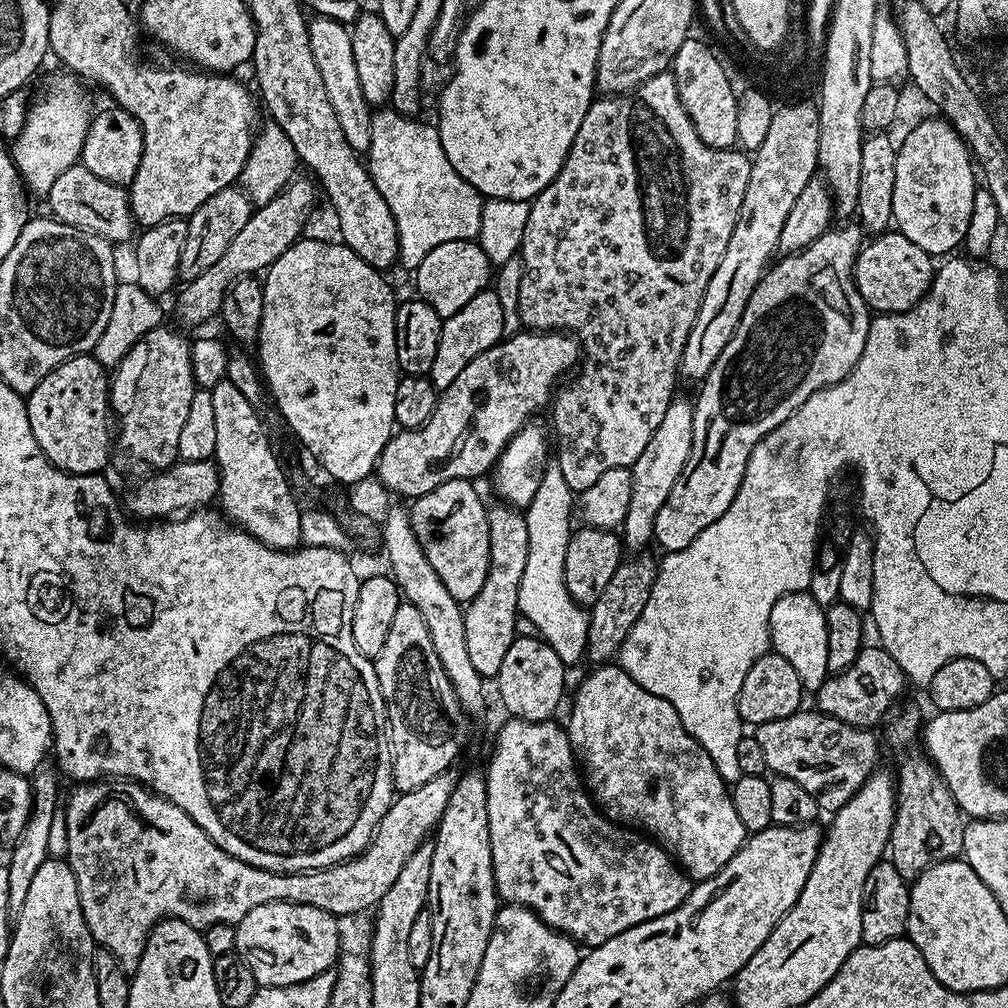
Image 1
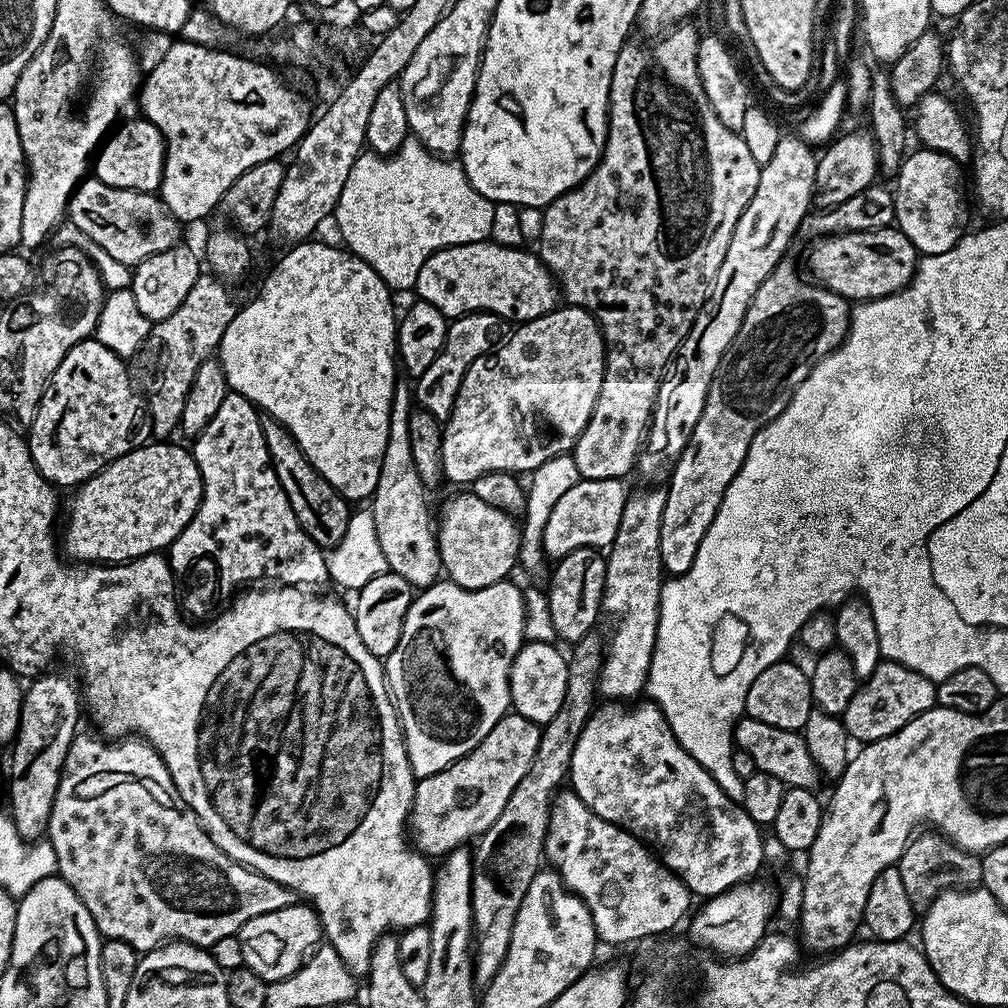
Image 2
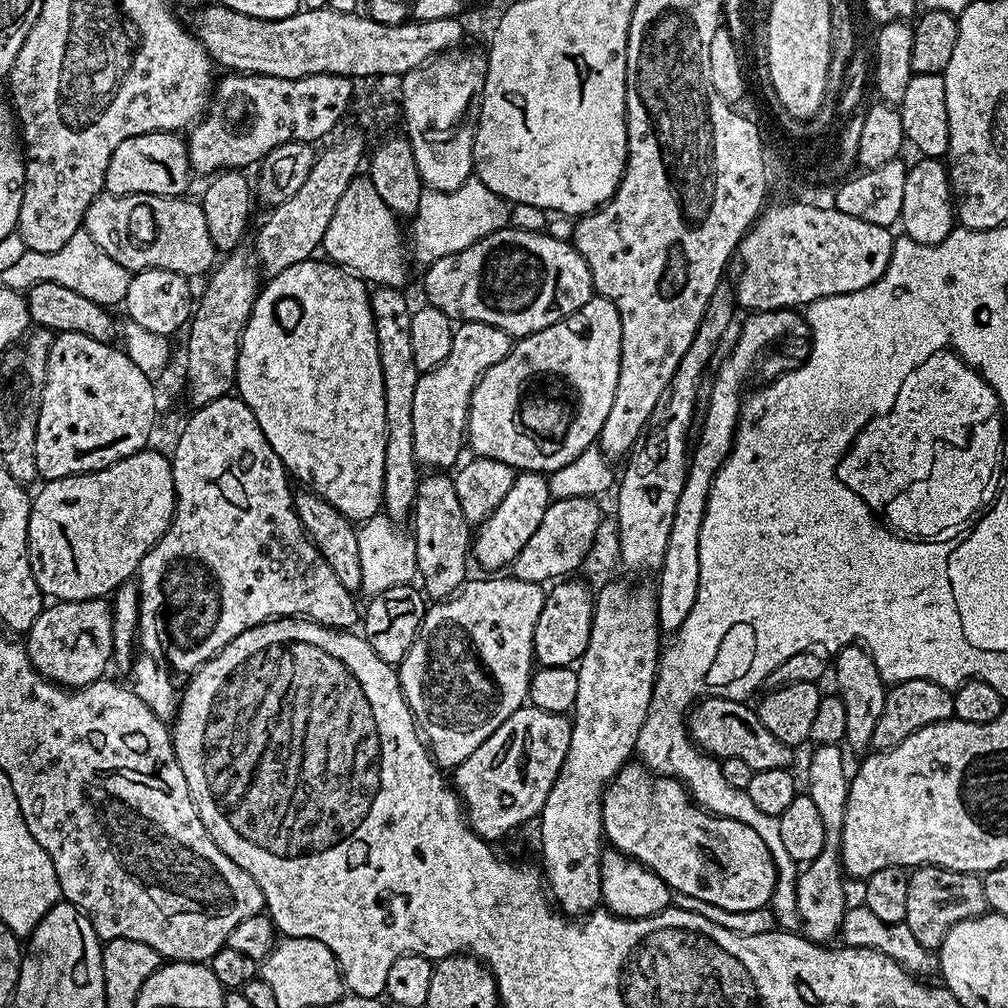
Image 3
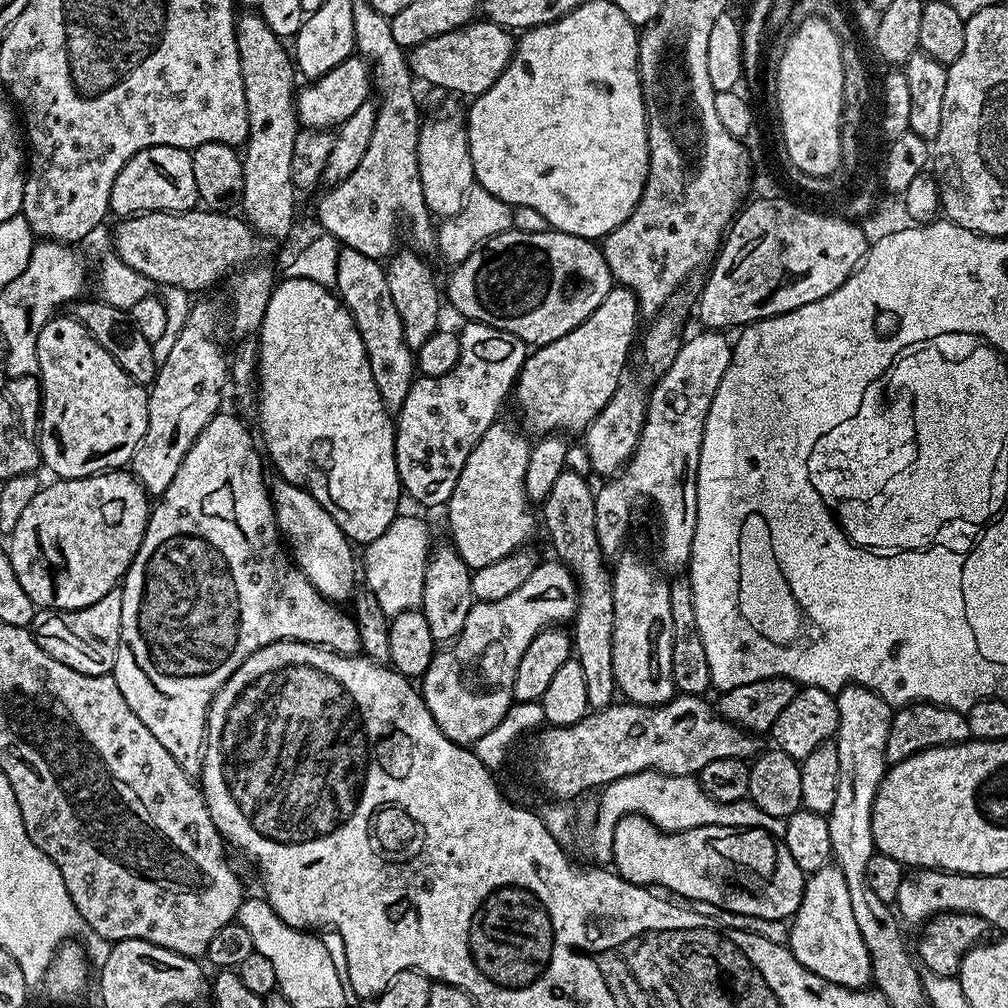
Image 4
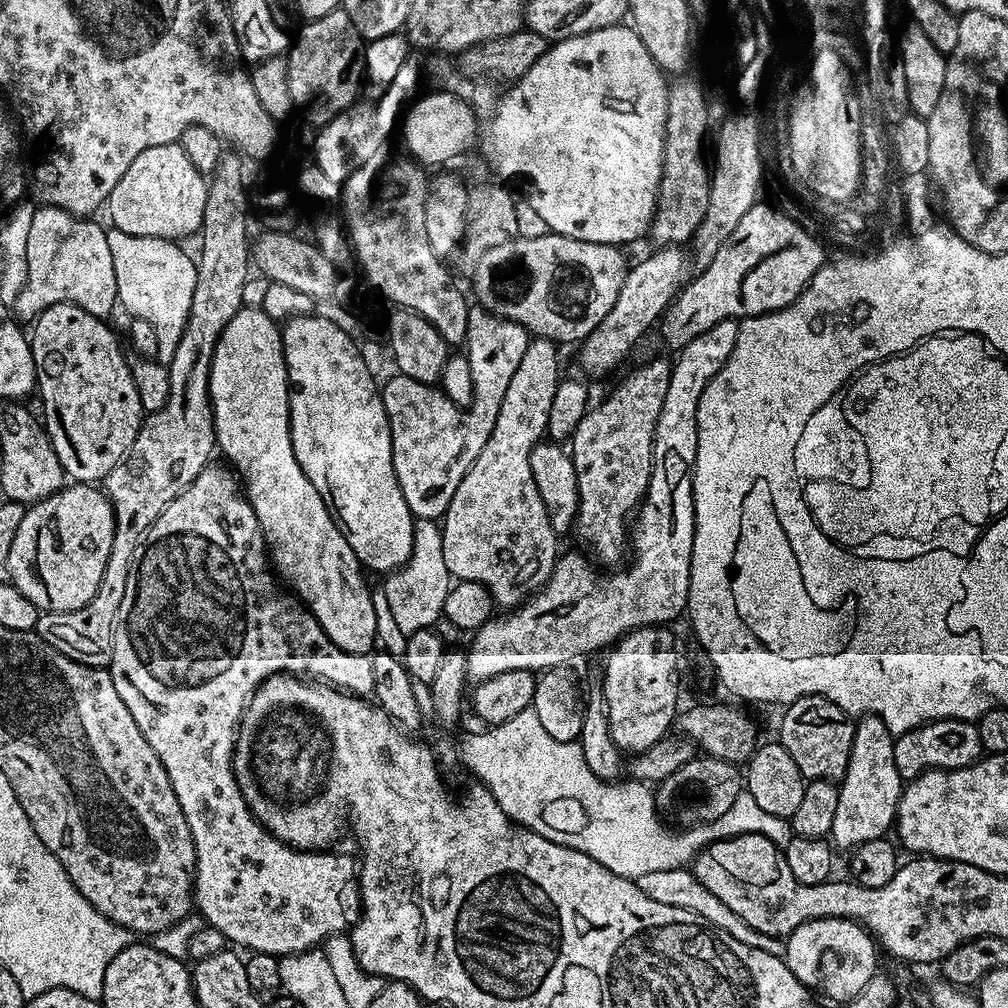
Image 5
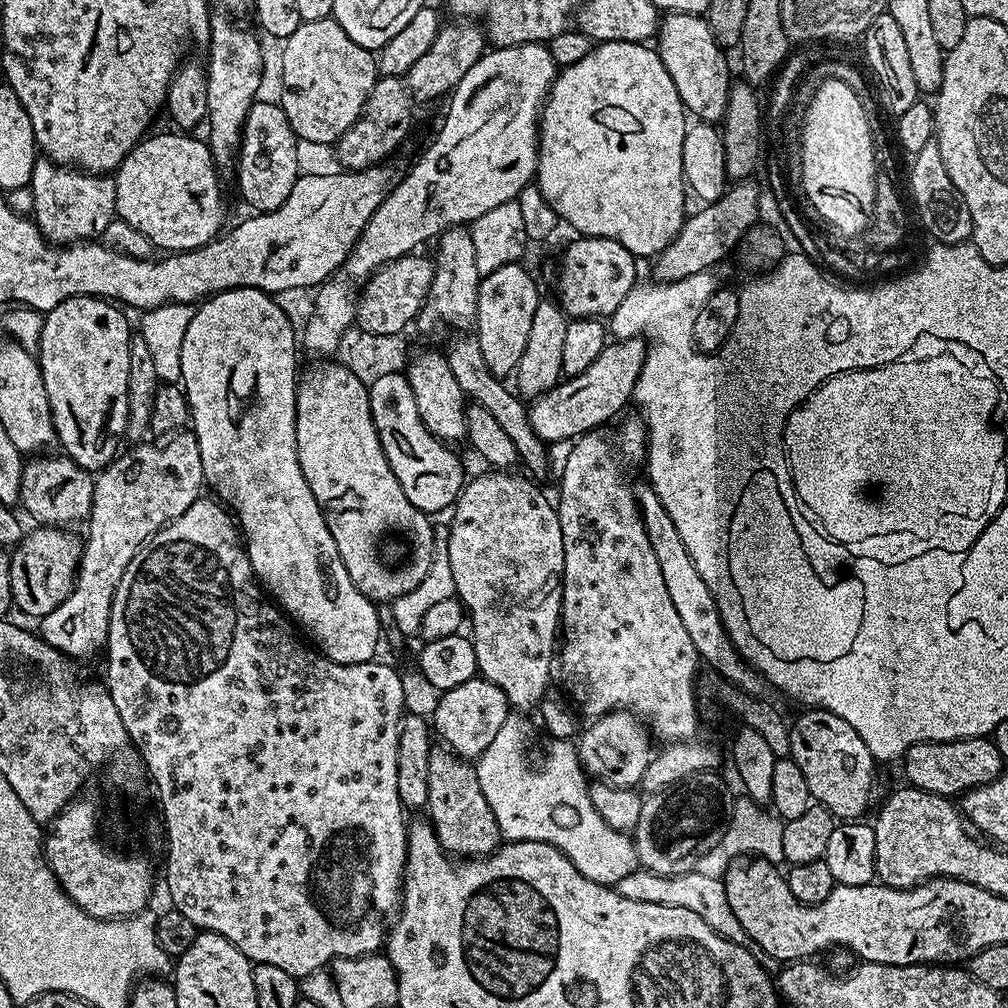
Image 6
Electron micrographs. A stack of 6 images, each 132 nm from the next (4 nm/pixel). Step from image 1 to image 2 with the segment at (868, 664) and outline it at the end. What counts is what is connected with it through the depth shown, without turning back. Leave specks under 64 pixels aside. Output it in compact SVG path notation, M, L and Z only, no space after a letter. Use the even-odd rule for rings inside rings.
M881 659L880 665L857 687L854 698L850 698L850 706L846 706L842 721L845 730L853 741L860 740L861 745L874 742L878 738L886 738L906 722L914 722L918 714L926 714L926 710L937 707L937 681L918 674L918 670L910 670L893 660Z

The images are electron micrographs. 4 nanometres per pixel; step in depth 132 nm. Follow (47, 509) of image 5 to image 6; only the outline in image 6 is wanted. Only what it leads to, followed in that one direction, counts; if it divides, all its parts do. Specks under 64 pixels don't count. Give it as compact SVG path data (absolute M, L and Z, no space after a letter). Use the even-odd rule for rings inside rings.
M36 526L25 535L19 544L15 545L11 553L10 586L12 587L12 603L26 614L34 614L43 618L50 614L72 592L76 584L76 570L80 567L80 554L82 551L81 537L76 537L75 531L64 526Z

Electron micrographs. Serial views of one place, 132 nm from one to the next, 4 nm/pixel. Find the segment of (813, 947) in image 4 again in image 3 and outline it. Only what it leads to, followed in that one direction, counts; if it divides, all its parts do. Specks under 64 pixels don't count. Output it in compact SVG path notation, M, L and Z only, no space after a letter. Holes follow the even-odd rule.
M817 745L808 762L806 780L808 795L825 827L825 841L822 852L817 858L809 861L797 875L796 893L798 910L803 935L813 943L826 944L833 941L840 931L843 916L848 907L844 890L844 871L840 863L841 830L845 822L846 802L848 801L850 776L844 766L843 750L839 745ZM805 868L805 869L804 869ZM844 879L844 880L843 880ZM832 939L833 940L830 940Z

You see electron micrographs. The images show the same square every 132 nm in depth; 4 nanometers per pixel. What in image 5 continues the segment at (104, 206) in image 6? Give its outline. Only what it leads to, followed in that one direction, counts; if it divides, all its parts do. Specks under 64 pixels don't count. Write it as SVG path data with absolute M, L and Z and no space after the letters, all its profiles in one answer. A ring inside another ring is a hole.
M37 207L30 222L30 235L26 238L26 282L14 305L15 315L21 321L35 321L41 312L55 304L73 304L101 318L108 318L112 311L117 311L118 278L114 278L114 258L110 258L108 233L105 225L94 221L61 208Z

